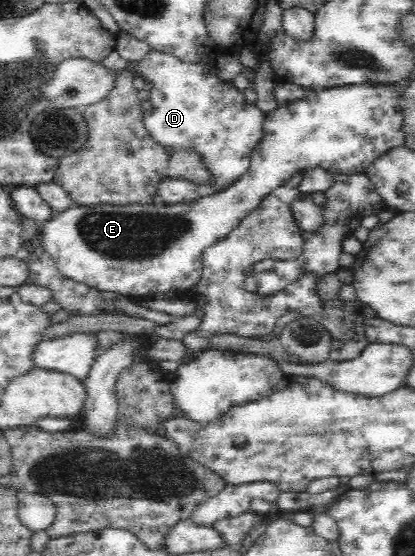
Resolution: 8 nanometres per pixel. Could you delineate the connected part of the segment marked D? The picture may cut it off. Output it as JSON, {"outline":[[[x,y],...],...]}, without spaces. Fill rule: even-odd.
{"outline":[[[149,51],[135,61],[136,74],[151,82],[149,104],[153,110],[144,113],[144,127],[153,142],[162,146],[167,154],[197,153],[201,157],[209,173],[209,180],[204,183],[193,182],[183,175],[165,175],[159,179],[156,186],[156,199],[170,205],[188,205],[199,198],[217,194],[219,191],[233,186],[247,172],[250,167],[253,150],[259,146],[263,138],[263,124],[265,113],[257,108],[256,103],[245,99],[244,92],[233,84],[233,81],[221,80],[212,64],[199,65],[183,62],[171,54]]]}

